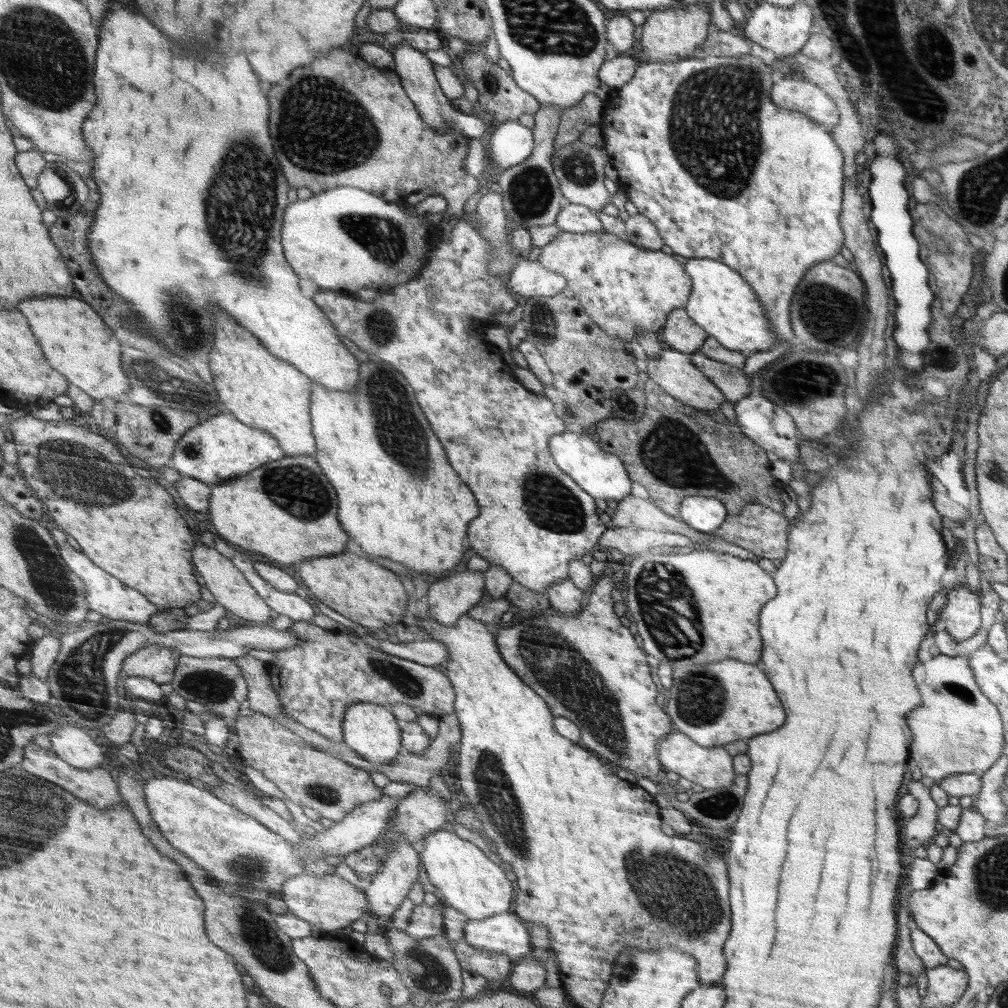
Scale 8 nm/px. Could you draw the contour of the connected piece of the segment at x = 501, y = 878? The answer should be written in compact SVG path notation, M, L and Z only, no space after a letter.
M447 829L435 830L421 840L424 851L420 860L426 869L428 880L436 887L442 906L449 906L467 915L470 920L484 920L495 914L510 910L512 886L504 874L505 870L492 864L478 846L466 842Z

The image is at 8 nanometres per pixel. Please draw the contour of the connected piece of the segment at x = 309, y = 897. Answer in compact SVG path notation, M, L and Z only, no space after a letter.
M304 872L288 880L282 891L282 902L286 903L288 912L316 925L322 933L343 930L358 919L367 920L370 917L367 901L365 890L356 888L336 874L316 877Z

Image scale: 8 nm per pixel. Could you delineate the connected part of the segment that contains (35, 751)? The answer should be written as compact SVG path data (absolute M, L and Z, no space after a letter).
M33 741L31 746L25 750L25 759L22 764L23 768L30 770L32 774L51 780L60 786L68 789L68 792L79 796L82 800L88 802L100 810L108 810L115 804L123 804L123 795L119 790L119 783L115 781L115 776L105 768L82 769L72 766L67 760L64 760L54 749L46 750L38 746L36 741Z

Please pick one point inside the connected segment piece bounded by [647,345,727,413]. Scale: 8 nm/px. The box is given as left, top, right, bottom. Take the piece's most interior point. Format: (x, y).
(674, 372)

